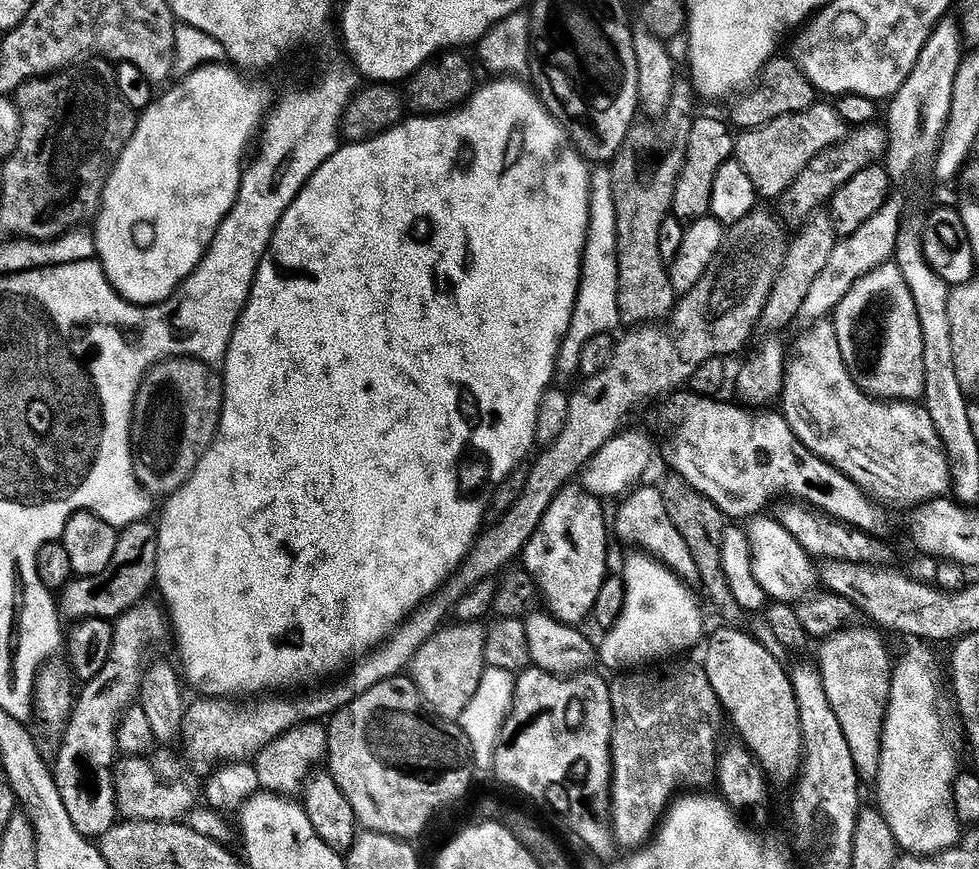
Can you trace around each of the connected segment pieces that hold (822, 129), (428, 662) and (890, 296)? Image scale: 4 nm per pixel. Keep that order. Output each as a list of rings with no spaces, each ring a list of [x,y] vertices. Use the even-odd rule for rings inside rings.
[[[817,102],[801,112],[774,118],[774,122],[760,128],[741,131],[735,137],[734,159],[750,174],[750,180],[763,199],[764,196],[768,200],[775,196],[777,199],[783,197],[784,191],[795,182],[798,174],[802,174],[802,170],[806,170],[806,166],[810,166],[822,150],[834,146],[845,135],[846,123],[835,107],[831,103]]]
[[[452,622],[441,627],[418,650],[410,665],[410,675],[416,681],[416,689],[420,691],[424,703],[435,715],[456,720],[466,706],[470,706],[470,698],[474,698],[478,682],[482,682],[486,671],[487,637],[483,623]]]
[[[886,263],[881,268],[875,268],[870,274],[858,278],[858,282],[854,282],[854,286],[846,294],[846,298],[842,298],[842,302],[836,307],[834,323],[842,358],[858,387],[870,396],[889,402],[916,402],[923,397],[926,374],[922,326],[918,322],[918,310],[910,286],[906,286],[906,278],[902,278],[895,263]]]

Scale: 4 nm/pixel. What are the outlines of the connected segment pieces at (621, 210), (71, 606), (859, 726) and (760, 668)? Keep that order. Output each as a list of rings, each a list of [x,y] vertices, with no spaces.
[[[639,122],[632,125],[634,134],[626,140],[626,148],[620,148],[616,159],[611,161],[612,185],[614,186],[614,202],[618,218],[618,306],[621,321],[633,320],[633,325],[640,326],[645,322],[663,321],[676,306],[678,293],[672,285],[672,274],[669,265],[662,258],[662,250],[658,246],[658,233],[662,230],[662,222],[672,212],[674,190],[678,186],[680,171],[684,165],[684,152],[688,142],[674,142],[660,148],[660,182],[662,186],[652,186],[644,190],[636,186],[634,166],[636,156],[640,156],[648,144],[654,142],[650,128],[643,128]]]
[[[147,519],[139,520],[136,524],[130,524],[123,529],[116,537],[116,549],[114,558],[110,558],[110,566],[102,570],[102,574],[93,576],[81,576],[74,578],[59,593],[58,607],[65,617],[69,616],[69,621],[79,622],[90,618],[102,618],[103,620],[115,621],[117,618],[129,612],[134,605],[141,603],[148,591],[153,590],[157,583],[158,562],[160,561],[160,537],[155,523],[148,524]]]
[[[842,627],[823,637],[818,663],[830,706],[834,706],[834,714],[838,714],[838,722],[842,726],[842,734],[846,734],[854,762],[867,770],[879,761],[882,751],[894,660],[888,657],[884,636],[875,627],[852,627]]]
[[[736,626],[728,627],[732,628],[720,628],[713,636],[711,633],[706,640],[708,657],[703,657],[702,663],[710,678],[710,686],[714,686],[723,707],[730,713],[730,720],[736,723],[737,730],[744,735],[741,736],[743,743],[752,749],[765,773],[772,778],[792,775],[795,777],[801,771],[805,748],[798,698],[792,685],[789,669],[786,664],[784,668],[783,662],[762,641],[755,640],[748,632],[739,632]]]

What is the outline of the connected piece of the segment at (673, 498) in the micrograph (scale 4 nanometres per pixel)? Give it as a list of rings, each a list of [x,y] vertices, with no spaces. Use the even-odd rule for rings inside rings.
[[[672,474],[672,477],[665,484],[662,484],[662,491],[666,506],[670,510],[670,518],[674,518],[678,530],[682,530],[682,536],[686,538],[686,542],[694,554],[694,560],[700,570],[699,583],[704,584],[709,598],[722,611],[728,612],[729,618],[732,619],[729,621],[736,622],[740,616],[740,608],[736,605],[736,596],[732,593],[731,586],[728,585],[730,576],[724,563],[724,534],[726,531],[724,520],[726,521],[726,513],[714,501],[706,498],[706,494],[702,494],[697,488],[690,486],[690,482],[686,482],[678,474]]]

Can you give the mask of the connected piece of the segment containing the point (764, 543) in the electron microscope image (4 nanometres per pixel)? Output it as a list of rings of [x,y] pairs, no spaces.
[[[766,514],[753,517],[749,524],[746,531],[752,550],[752,580],[766,590],[773,601],[794,604],[819,587],[819,567],[793,534]]]

